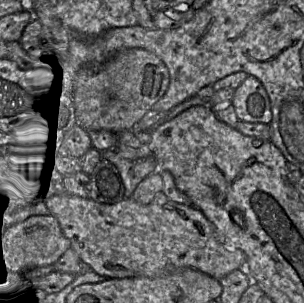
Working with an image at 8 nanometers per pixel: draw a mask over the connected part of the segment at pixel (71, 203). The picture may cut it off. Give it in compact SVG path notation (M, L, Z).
M51 190L49 193L45 194L42 198L42 207L49 211L49 215L56 218L59 223L60 229L63 235L70 240L70 248L72 248L84 261L89 265L90 269L95 273L106 277L106 278L124 278L124 277L160 277L169 274L176 269L182 269L186 267L194 268L197 271L205 273L217 280L228 275L234 270L240 269L240 267L247 262L247 256L244 252L237 249L229 249L219 242L218 236L214 225L206 218L206 216L196 207L190 205L186 206L177 202L169 200L166 195L160 191L158 192L151 203L147 205L142 205L130 198L124 198L115 204L100 204L88 197L78 197L74 195L68 195L61 190Z

